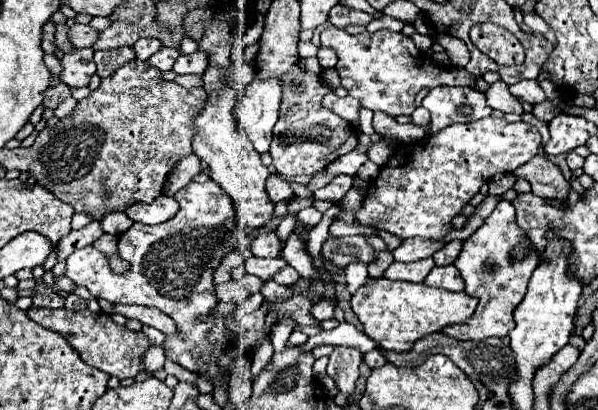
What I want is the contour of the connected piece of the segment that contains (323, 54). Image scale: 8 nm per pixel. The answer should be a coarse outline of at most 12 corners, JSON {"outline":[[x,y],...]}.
{"outline":[[318,50],[318,62],[324,70],[336,66],[334,50]]}

